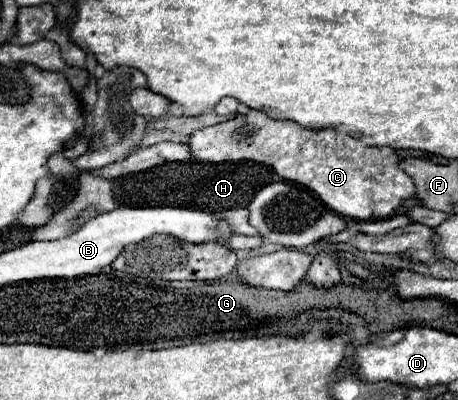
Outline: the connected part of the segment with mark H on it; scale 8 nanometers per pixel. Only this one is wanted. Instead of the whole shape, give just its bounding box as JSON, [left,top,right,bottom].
[114,163,280,211]

